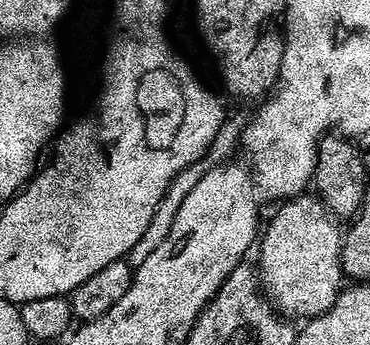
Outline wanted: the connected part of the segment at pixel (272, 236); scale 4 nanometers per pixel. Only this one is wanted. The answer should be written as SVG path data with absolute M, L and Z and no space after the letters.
M303 193L287 198L277 210L278 209L279 211L271 217L270 224L268 224L267 227L265 224L264 230L260 235L260 246L257 248L257 251L259 250L258 263L256 262L260 286L263 292L265 292L287 316L293 317L295 320L299 319L298 321L313 319L316 315L323 315L336 301L338 292L343 290L343 232L340 230L340 227L338 231L337 225L339 226L339 224L336 222L335 216L326 210L325 204L322 203L317 194Z

